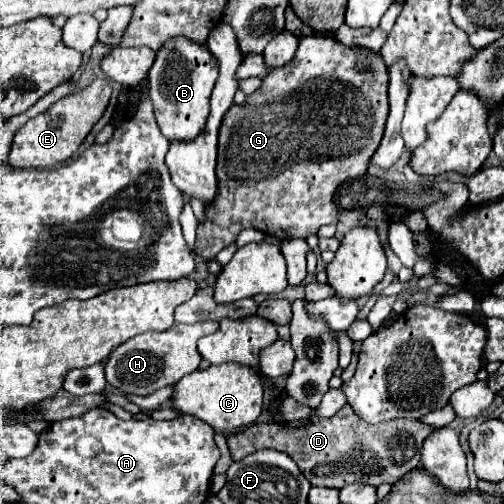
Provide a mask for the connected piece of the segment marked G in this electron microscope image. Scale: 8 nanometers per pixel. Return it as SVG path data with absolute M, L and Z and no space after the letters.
M319 34L303 36L299 40L299 48L295 52L295 58L287 66L273 70L269 76L265 76L261 90L257 90L253 94L251 102L247 100L243 106L231 106L227 110L227 114L223 116L221 128L219 128L219 168L217 168L219 194L217 194L217 200L213 202L213 206L207 208L207 222L197 228L197 240L195 240L193 252L205 260L213 260L219 250L223 250L225 246L235 242L237 234L243 228L255 228L255 230L261 230L265 234L273 234L281 240L291 240L291 238L307 238L309 234L317 234L317 230L321 226L335 224L337 212L339 212L339 206L333 202L335 190L345 180L365 176L369 160L383 138L383 128L385 128L385 120L389 114L387 84L389 84L389 72L387 72L381 56L377 52L369 52L369 48L345 48L343 44L337 44L337 40L333 40L331 36L319 36Z

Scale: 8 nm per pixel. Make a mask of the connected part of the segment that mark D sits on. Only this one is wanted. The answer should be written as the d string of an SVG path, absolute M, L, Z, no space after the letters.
M345 404L331 418L309 418L297 422L257 422L241 432L229 434L227 444L233 452L233 460L259 448L275 448L287 452L311 486L343 488L345 484L395 484L407 472L413 472L421 462L421 448L427 436L433 434L433 426L421 420L387 420L381 424L369 424L361 420L349 404Z

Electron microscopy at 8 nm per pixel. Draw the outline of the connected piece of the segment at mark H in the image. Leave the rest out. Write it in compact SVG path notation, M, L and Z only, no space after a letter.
M205 320L197 324L175 324L165 332L145 332L133 336L125 344L121 344L105 364L107 382L125 392L125 394L151 394L167 384L177 384L183 376L195 372L201 362L201 354L197 352L197 340L201 336L213 334L219 328L219 322Z

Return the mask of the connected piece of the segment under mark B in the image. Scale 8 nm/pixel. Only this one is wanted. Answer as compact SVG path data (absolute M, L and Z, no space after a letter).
M177 38L165 44L149 70L149 88L155 108L155 118L163 136L173 140L195 140L197 132L205 128L209 116L209 96L217 82L217 60L207 46L195 44L187 38Z

